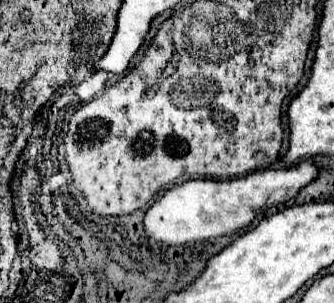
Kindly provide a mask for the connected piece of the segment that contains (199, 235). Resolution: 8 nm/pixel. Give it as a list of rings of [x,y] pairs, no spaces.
[[[302,161],[288,169],[258,169],[238,179],[212,181],[212,179],[188,179],[164,191],[144,215],[144,233],[148,239],[162,245],[186,245],[192,241],[204,241],[220,235],[232,235],[242,227],[248,227],[254,217],[272,207],[296,197],[298,191],[318,175],[318,167],[312,161]]]

